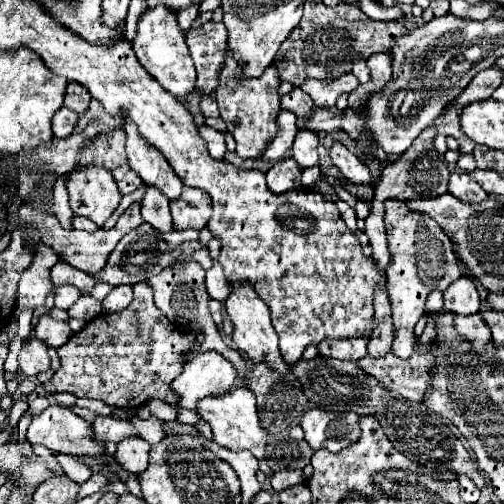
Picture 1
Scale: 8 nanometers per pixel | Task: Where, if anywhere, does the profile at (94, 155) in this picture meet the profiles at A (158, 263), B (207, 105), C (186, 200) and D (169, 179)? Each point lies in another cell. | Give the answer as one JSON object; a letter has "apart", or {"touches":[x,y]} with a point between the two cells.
{"A":"apart","B":"apart","C":"apart","D":{"touches":[128,158]}}

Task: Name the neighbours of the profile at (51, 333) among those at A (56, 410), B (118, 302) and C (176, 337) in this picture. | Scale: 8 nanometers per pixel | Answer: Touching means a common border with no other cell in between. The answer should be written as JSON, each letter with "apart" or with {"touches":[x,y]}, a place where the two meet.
{"A":"apart","B":"apart","C":{"touches":[65,341]}}

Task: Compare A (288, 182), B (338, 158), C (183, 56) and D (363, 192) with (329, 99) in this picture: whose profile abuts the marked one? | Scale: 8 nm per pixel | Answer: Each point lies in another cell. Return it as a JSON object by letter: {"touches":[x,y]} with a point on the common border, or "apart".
{"A":"apart","B":"apart","C":"apart","D":"apart"}

